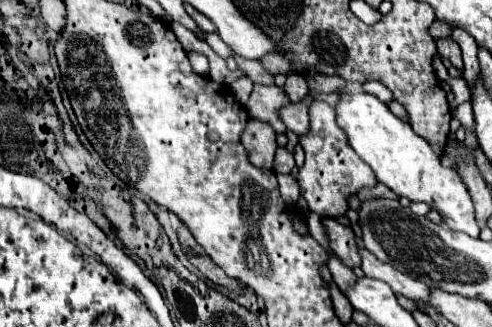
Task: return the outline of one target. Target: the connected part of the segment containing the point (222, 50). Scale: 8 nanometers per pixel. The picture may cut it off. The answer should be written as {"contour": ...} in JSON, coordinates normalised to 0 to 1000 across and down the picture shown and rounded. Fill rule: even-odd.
{"contour":[[[435,98],[435,104],[415,104],[415,122],[427,135],[427,147],[443,165],[443,171],[451,171],[451,177],[467,177],[476,159],[451,128],[451,116]]]}

